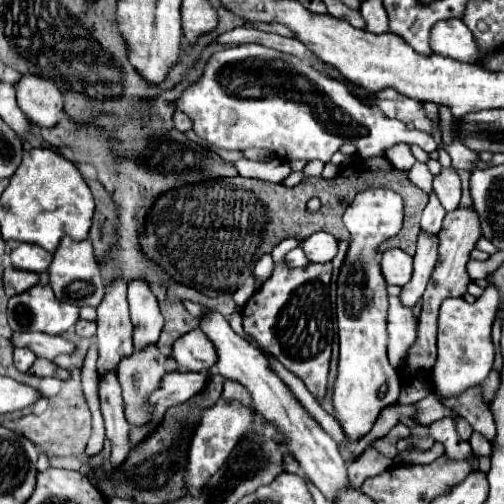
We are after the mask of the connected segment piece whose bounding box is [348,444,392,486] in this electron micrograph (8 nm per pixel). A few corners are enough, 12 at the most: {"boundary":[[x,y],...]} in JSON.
{"boundary":[[374,444],[348,462],[352,486],[392,466]]}

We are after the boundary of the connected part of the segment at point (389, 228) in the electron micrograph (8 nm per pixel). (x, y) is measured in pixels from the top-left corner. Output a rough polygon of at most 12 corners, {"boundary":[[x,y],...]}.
{"boundary":[[360,192],[344,212],[334,416],[350,442],[400,396],[388,364],[378,246],[402,198]]}

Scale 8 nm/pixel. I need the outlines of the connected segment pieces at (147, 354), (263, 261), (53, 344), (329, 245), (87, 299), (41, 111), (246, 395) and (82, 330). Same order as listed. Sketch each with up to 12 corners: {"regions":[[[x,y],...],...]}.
{"regions":[[[158,344],[120,360],[118,378],[130,424],[150,420],[146,396],[168,358]],[[264,254],[256,266],[254,276],[270,276],[274,266],[272,256]],[[14,332],[10,342],[26,346],[36,356],[52,360],[72,354],[66,336]],[[316,232],[300,242],[310,262],[330,262],[338,242]],[[90,240],[58,244],[48,268],[58,300],[96,308],[104,282]],[[20,78],[16,100],[34,124],[50,128],[62,116],[54,82]],[[234,380],[224,382],[226,400],[252,402],[246,386]],[[78,320],[74,332],[80,338],[96,334],[96,322]]]}

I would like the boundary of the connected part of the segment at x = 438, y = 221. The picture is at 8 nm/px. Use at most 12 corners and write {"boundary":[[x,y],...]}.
{"boundary":[[436,192],[422,214],[422,230],[430,234],[440,232],[446,210]]}

